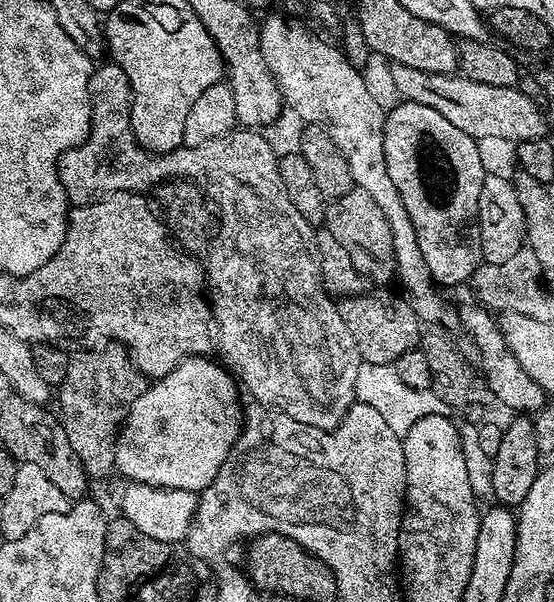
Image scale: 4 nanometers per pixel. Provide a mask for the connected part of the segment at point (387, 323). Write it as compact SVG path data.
M375 288L352 298L340 298L337 305L345 328L357 344L360 359L369 364L394 364L405 352L416 349L421 342L421 323L411 303L398 293L390 294L387 288Z

